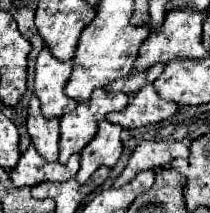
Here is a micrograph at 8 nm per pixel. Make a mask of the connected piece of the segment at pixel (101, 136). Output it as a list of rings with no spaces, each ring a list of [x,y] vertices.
[[[107,119],[99,121],[99,129],[95,133],[95,137],[87,143],[87,147],[81,151],[81,169],[77,173],[77,181],[85,183],[93,171],[101,165],[113,167],[117,163],[117,159],[121,157],[123,151],[123,143],[121,143],[121,125],[109,123]]]

